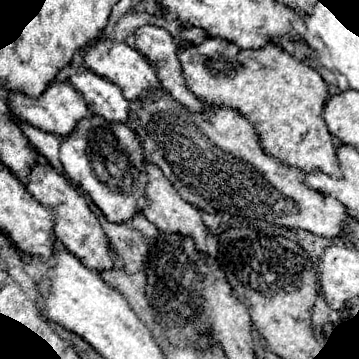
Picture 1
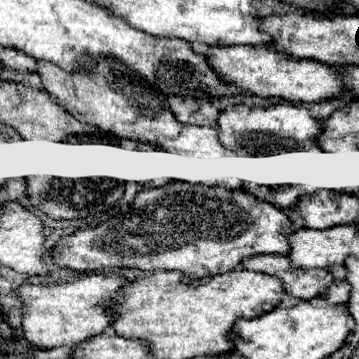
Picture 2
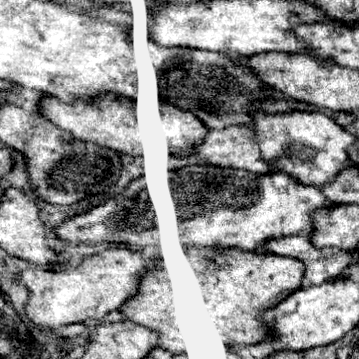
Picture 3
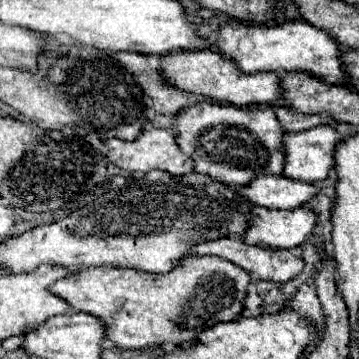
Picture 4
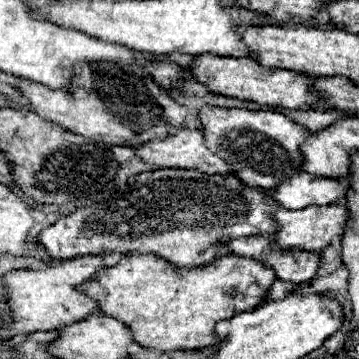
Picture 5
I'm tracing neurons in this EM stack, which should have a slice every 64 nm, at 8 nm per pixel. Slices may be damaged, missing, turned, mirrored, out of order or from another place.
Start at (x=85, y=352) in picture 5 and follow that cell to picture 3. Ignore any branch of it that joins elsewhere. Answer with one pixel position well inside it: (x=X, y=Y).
(x=112, y=347)

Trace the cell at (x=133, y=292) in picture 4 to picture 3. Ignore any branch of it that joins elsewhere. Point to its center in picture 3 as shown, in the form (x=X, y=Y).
(x=217, y=296)

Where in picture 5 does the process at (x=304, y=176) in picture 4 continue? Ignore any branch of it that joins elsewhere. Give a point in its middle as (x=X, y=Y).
(x=327, y=153)

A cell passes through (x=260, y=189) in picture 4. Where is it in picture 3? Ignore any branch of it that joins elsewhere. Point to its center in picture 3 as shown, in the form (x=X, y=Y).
(x=353, y=185)

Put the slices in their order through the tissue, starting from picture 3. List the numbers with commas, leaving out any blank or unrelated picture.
3, 2, 5, 1, 4

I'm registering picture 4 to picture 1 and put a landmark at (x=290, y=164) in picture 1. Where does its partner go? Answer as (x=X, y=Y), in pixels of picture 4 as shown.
(x=106, y=263)

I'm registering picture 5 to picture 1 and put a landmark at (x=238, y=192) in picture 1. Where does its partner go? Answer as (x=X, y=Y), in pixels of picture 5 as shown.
(x=127, y=208)

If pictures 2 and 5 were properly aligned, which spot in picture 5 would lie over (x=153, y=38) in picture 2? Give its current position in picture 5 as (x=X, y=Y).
(x=153, y=54)

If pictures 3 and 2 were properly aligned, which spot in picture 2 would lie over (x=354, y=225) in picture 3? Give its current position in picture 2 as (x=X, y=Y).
(x=345, y=247)

